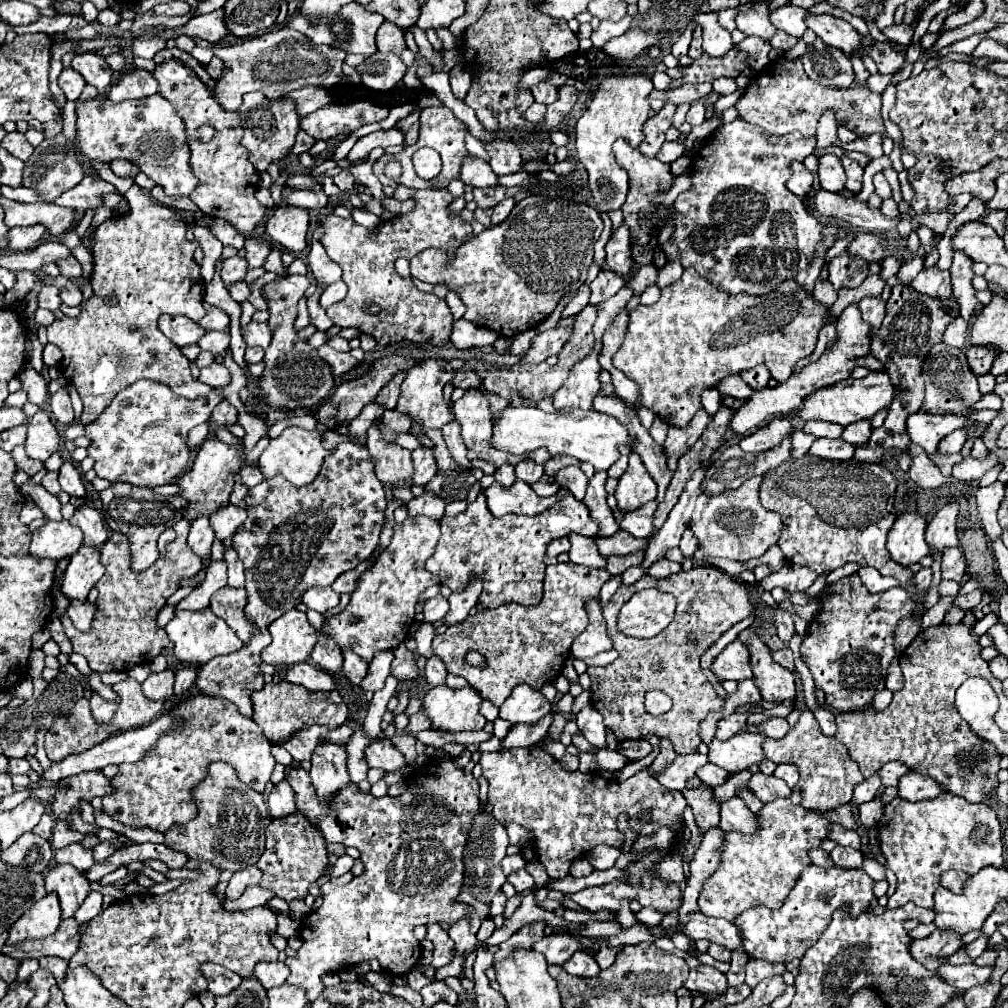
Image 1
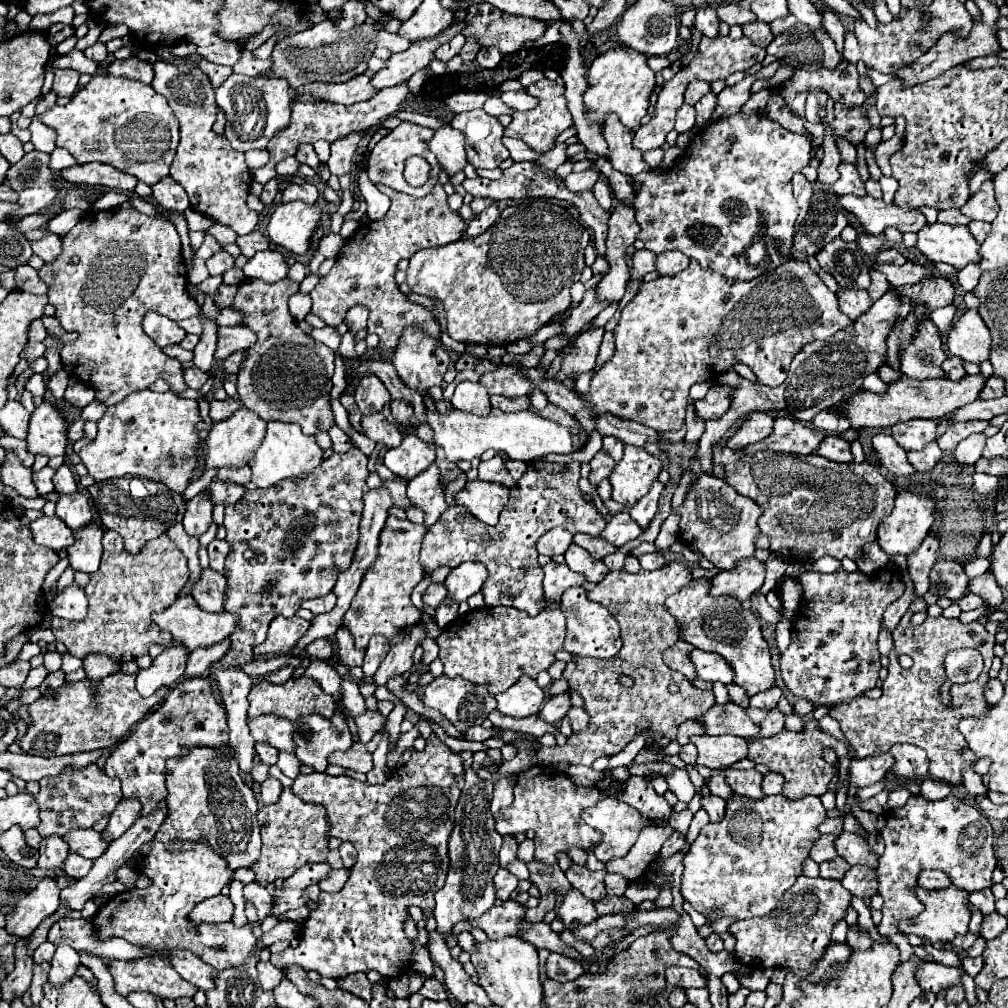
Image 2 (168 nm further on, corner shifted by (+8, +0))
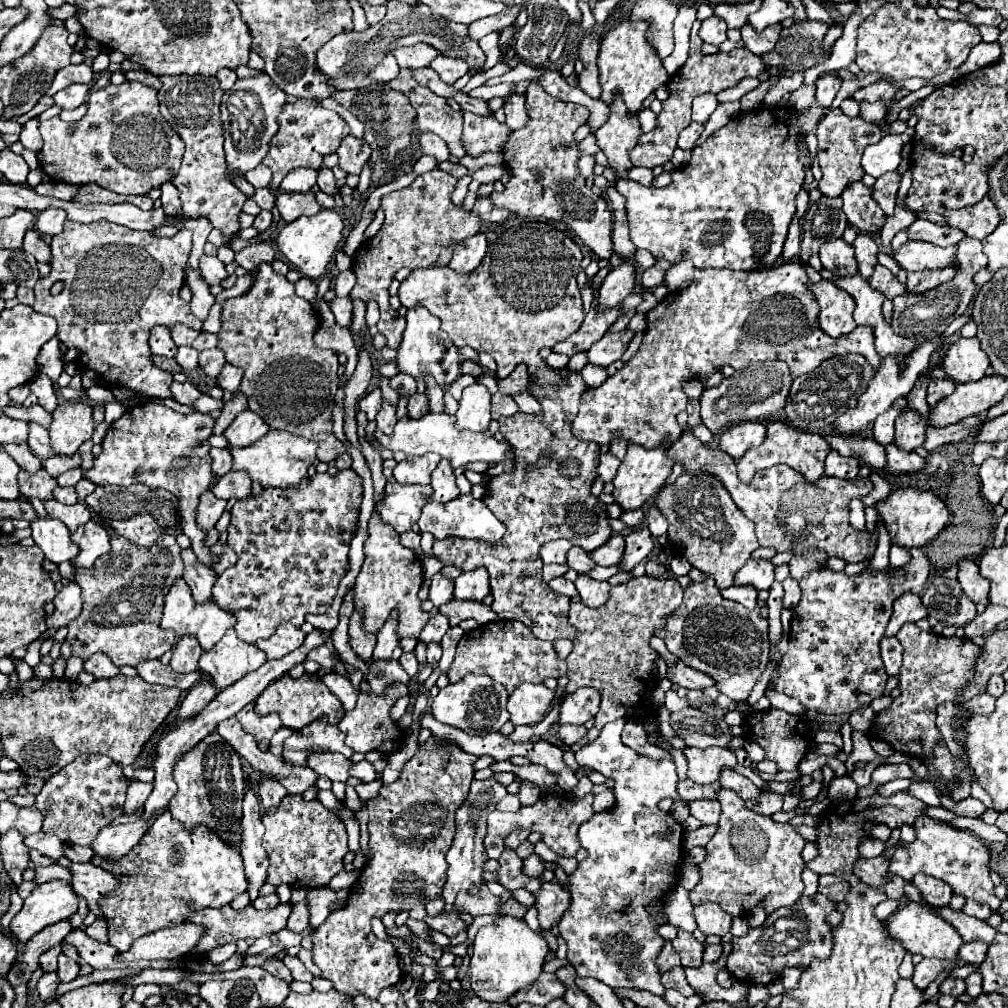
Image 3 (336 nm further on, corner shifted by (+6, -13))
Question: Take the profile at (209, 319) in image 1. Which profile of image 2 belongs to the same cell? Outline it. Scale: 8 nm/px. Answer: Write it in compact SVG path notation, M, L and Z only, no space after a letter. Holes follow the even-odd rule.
M193 317L193 319L179 321L179 327L181 327L185 333L193 333L193 335L201 335L201 331L203 331L199 317Z

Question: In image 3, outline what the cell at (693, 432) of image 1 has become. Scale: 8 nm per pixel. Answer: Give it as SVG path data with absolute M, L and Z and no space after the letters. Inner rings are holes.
M755 362L743 370L737 370L731 378L715 388L705 388L701 394L701 420L711 432L721 432L729 424L735 426L745 420L761 420L783 408L791 388L791 376L785 362Z

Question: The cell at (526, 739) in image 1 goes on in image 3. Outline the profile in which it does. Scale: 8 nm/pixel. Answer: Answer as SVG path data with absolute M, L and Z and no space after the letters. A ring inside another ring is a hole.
M579 688L575 694L565 696L561 704L559 724L585 724L599 710L599 692L591 688Z

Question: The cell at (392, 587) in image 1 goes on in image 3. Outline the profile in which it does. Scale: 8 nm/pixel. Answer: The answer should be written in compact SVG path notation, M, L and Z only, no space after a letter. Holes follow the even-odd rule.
M373 518L369 522L369 538L365 542L365 562L353 586L355 592L353 604L355 610L363 614L363 630L377 634L383 622L391 616L391 612L397 612L399 638L405 636L417 638L423 626L429 622L429 612L421 610L421 600L417 596L421 582L423 582L423 568L417 554L399 542L399 534L391 526ZM405 554L411 554L411 558L407 558Z

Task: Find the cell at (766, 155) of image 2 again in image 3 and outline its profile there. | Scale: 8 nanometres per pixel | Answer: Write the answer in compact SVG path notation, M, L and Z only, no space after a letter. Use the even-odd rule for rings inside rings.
M813 104L809 108L809 112L805 112L805 114L794 114L791 108L783 108L779 105L771 107L769 110L739 114L727 126L713 132L703 144L693 148L691 162L673 172L673 182L669 186L665 186L665 188L649 186L647 188L647 186L643 186L639 182L633 182L633 180L619 180L617 190L627 198L627 218L629 218L629 228L631 228L631 242L637 248L649 250L655 256L655 260L667 260L671 264L681 262L681 260L691 260L695 264L695 268L729 268L729 270L743 270L743 272L771 268L777 262L777 258L781 256L781 252L783 252L783 242L787 238L789 222L795 216L795 196L797 196L797 192L799 192L799 188L803 184L803 176L805 176L803 166L801 166L799 158L797 158L797 144L795 142L805 142L806 136L816 131L819 122L826 114L827 110L821 108L819 104Z

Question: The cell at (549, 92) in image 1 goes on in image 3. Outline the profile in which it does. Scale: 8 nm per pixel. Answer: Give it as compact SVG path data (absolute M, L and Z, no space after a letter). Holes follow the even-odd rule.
M511 96L505 106L505 124L509 126L509 130L519 130L519 126L527 124L527 110L525 110L525 96Z

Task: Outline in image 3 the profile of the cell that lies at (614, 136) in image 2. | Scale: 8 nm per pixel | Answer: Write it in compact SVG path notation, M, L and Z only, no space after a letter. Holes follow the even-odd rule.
M617 98L611 104L609 120L599 128L599 132L595 132L595 138L597 146L603 150L609 166L615 168L619 178L627 178L627 168L633 166L629 152L633 146L637 146L639 136L641 128L637 118L629 116L621 98Z

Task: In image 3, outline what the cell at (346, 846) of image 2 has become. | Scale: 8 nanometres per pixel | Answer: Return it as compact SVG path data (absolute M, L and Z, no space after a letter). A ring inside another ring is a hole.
M342 871L331 879L328 886L333 890L340 890L341 888L351 887L357 880L358 877L355 871Z

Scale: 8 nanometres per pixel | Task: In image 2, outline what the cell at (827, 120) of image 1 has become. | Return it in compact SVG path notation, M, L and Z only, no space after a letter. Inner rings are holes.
M811 89L809 91L809 97L807 97L807 107L805 107L807 113L805 113L805 119L811 121L811 123L819 123L821 119L817 117L817 113L827 103L827 99L829 99L829 95L823 89Z

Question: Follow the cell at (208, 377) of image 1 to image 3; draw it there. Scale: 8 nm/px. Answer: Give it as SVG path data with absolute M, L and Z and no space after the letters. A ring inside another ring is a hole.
M173 382L173 386L171 386L171 392L173 392L173 398L177 400L177 402L181 402L181 404L193 404L199 396L201 396L201 390L195 386L195 384L191 384L191 382Z

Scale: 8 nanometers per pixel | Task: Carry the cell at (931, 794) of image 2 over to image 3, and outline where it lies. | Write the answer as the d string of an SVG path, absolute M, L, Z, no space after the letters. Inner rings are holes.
M941 796L941 806L957 816L971 816L971 818L979 818L985 812L985 804L977 798L965 798L963 802L955 802L951 800L951 796Z

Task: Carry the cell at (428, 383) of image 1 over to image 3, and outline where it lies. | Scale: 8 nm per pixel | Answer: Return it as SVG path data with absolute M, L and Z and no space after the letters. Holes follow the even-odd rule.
M411 308L405 318L407 318L407 328L403 332L403 342L401 342L399 350L397 350L397 360L395 360L399 372L409 374L419 382L425 382L427 376L433 376L433 380L443 390L447 390L461 374L461 366L459 366L461 358L459 358L457 348L449 340L447 332L443 332L439 328L439 318L433 316L429 310Z

